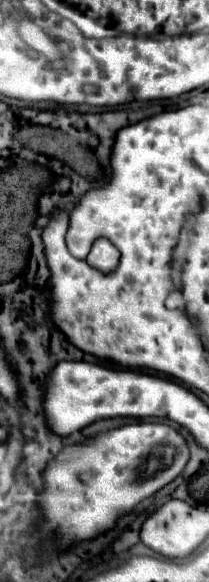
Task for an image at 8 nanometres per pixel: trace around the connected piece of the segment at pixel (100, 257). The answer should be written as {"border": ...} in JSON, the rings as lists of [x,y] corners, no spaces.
{"border":[[[98,239],[86,257],[86,263],[102,273],[112,273],[118,267],[118,249],[108,239]]]}

